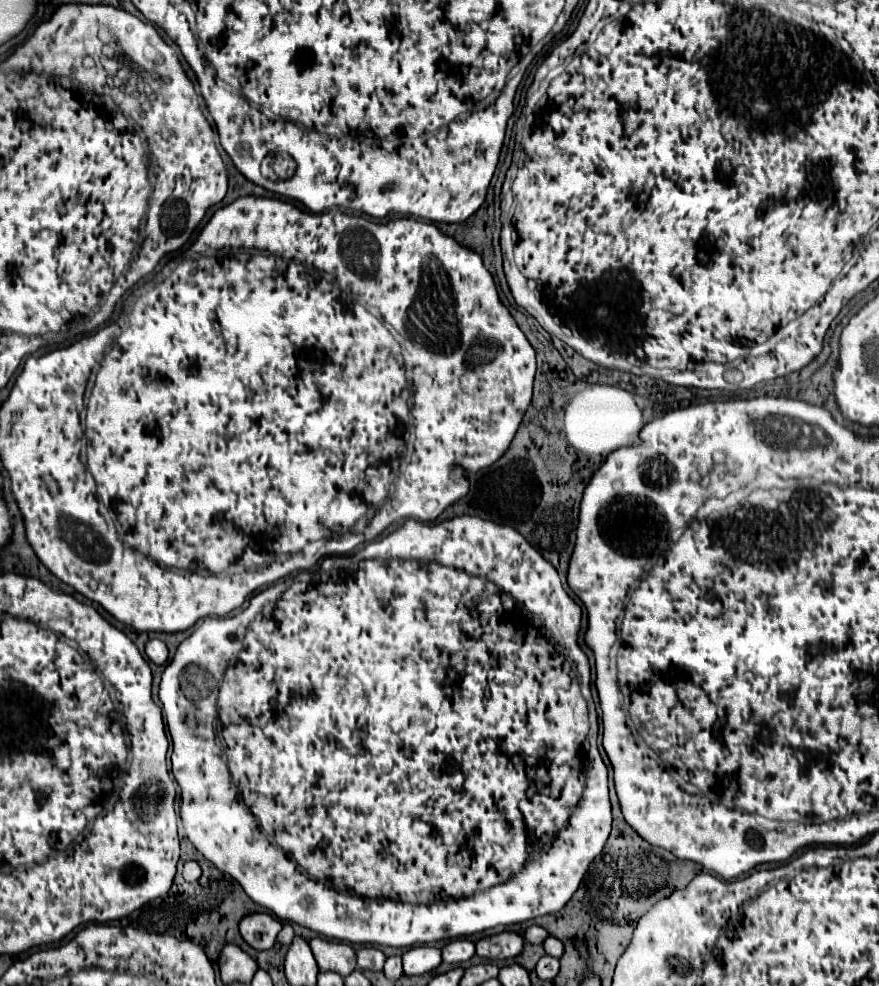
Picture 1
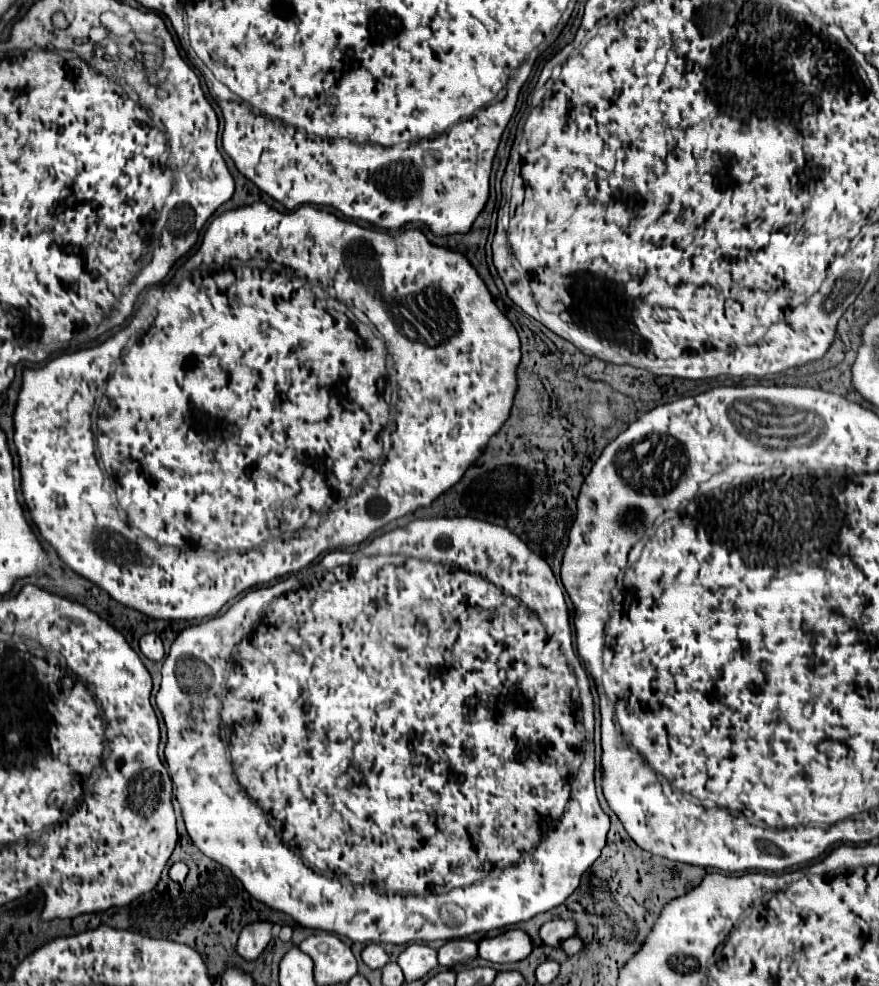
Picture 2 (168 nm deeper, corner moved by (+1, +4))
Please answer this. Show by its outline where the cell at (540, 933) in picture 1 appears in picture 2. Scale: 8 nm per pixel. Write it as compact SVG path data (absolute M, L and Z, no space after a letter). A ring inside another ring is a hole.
M551 920L541 926L539 930L541 940L549 946L559 946L561 940L575 936L575 922L573 920Z

